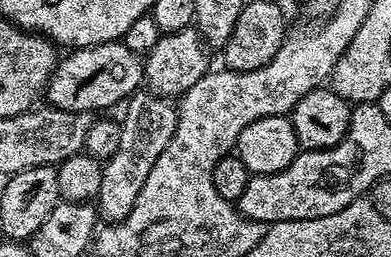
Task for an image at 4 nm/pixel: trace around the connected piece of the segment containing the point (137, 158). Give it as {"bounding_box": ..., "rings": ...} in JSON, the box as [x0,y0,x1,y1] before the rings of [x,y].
{"bounding_box":[96,91,178,223],"rings":[[[139,91],[125,102],[125,109],[126,117],[121,118],[120,151],[103,164],[104,179],[96,198],[96,208],[106,223],[122,221],[128,211],[132,211],[136,195],[140,195],[140,187],[144,187],[152,167],[156,167],[156,159],[160,159],[160,151],[164,151],[164,147],[172,143],[172,135],[176,135],[178,107],[171,98]]]}

